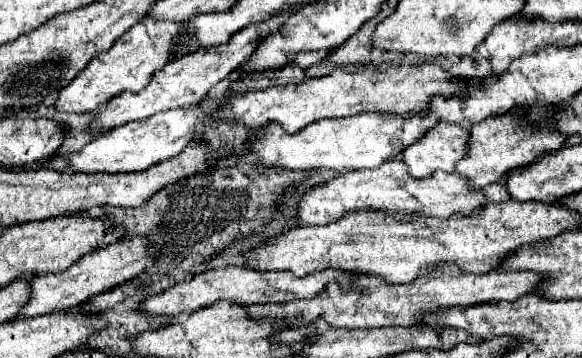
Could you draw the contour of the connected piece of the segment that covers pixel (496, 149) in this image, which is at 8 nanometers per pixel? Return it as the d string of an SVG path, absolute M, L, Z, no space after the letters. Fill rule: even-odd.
M514 112L502 114L502 116L490 116L484 122L472 124L472 128L468 130L468 150L466 150L466 156L456 162L456 172L466 178L470 188L480 190L488 184L498 182L510 170L528 166L536 162L536 158L540 158L542 154L560 150L564 146L564 140L566 136L558 132L522 130Z

